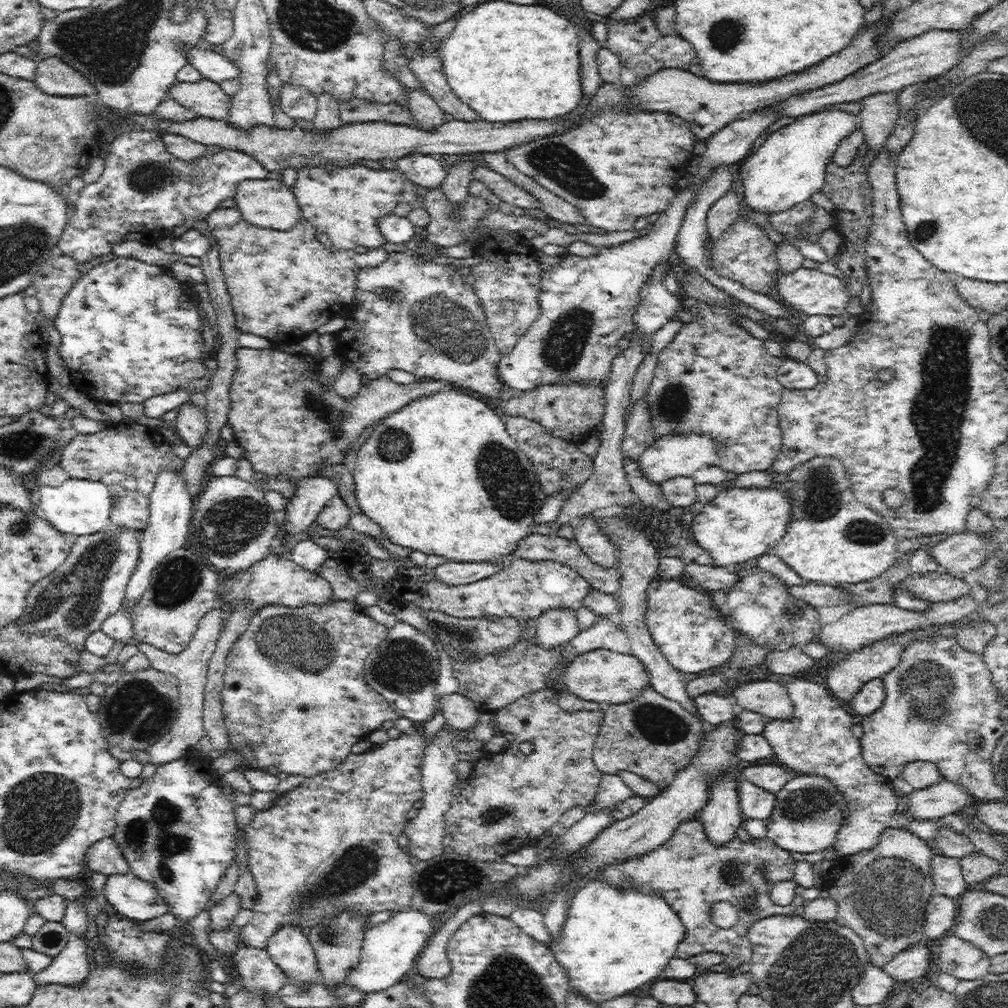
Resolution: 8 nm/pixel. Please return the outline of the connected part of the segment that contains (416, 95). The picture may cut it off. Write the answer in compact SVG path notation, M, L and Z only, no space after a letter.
M423 87L406 89L408 89L407 106L418 126L432 129L445 123L443 117L445 112Z

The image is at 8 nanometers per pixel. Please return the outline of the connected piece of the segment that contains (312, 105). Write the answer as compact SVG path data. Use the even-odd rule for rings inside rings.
M282 84L280 103L282 110L295 120L314 120L317 97L297 84Z

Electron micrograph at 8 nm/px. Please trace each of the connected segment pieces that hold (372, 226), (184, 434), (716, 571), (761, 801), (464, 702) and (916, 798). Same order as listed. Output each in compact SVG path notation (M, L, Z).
M359 163L345 167L300 167L291 189L302 218L313 224L317 232L326 234L336 248L350 250L355 250L356 246L382 248L387 242L378 229L378 220L392 214L398 205L408 205L408 208L422 205L429 192L398 169L375 171Z
M191 401L180 406L180 414L175 420L175 433L182 437L183 443L195 449L208 436L208 418L205 408L194 406Z
M690 561L683 569L682 577L695 586L705 590L725 590L738 582L738 573L730 572L726 567L700 565Z
M745 780L738 782L738 799L742 812L748 818L766 821L774 808L775 793Z
M458 692L441 696L438 707L446 719L445 726L461 735L473 729L478 722L480 711L474 701Z
M943 778L939 784L920 790L914 789L908 795L907 812L916 820L934 820L959 813L958 810L973 799L961 784Z

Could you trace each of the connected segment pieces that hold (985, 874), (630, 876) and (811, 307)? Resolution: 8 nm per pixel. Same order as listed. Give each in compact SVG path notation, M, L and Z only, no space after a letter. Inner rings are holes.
M972 853L959 858L964 879L968 888L979 887L984 881L998 874L1001 864L986 853Z
M698 819L680 823L676 827L674 834L671 834L664 844L658 846L652 852L604 867L598 878L602 879L602 882L610 887L616 886L621 890L634 888L646 894L661 896L661 898L667 900L686 928L685 940L678 944L675 957L691 960L696 954L702 952L718 952L726 957L725 964L732 966L733 970L733 968L744 963L750 963L753 953L747 934L758 920L775 915L803 915L803 906L806 901L803 899L805 888L801 885L796 888L795 898L789 906L778 906L770 899L770 891L777 882L794 880L794 870L795 860L792 859L790 851L779 847L767 836L761 839L752 839L750 837L746 842L734 837L726 844L714 844L706 837L702 821ZM716 902L730 902L738 908L740 919L736 926L722 929L714 924L710 912Z
M800 267L790 274L778 274L775 287L782 296L782 304L793 308L800 315L840 316L845 311L851 294L848 282L841 277L824 274L817 269Z

